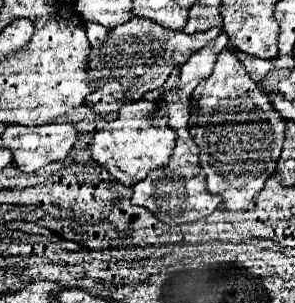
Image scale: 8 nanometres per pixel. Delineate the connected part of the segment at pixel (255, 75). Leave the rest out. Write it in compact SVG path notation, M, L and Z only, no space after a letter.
M236 51L238 59L246 65L246 73L254 79L254 81L262 81L264 75L274 67L272 61L266 61L266 59L252 59L250 55L244 55L242 51Z

